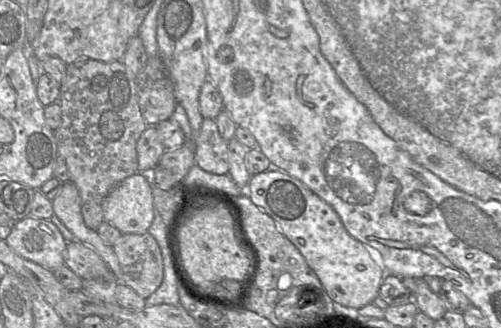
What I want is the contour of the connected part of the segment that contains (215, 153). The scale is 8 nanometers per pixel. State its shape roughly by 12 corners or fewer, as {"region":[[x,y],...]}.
{"region":[[204,118],[194,158],[213,174],[229,172],[228,142]]}

